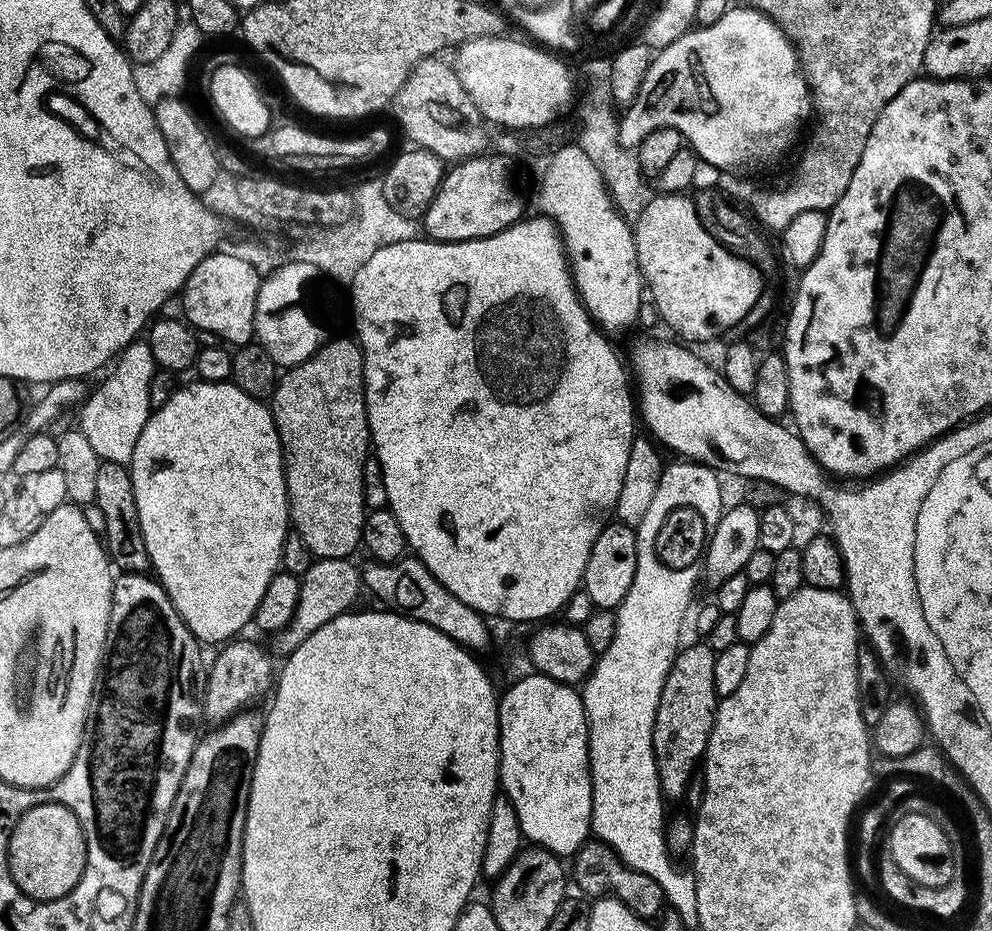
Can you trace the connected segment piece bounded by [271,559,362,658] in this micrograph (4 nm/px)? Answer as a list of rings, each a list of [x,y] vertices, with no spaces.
[[[317,559],[310,566],[310,570],[306,570],[292,619],[271,637],[271,651],[277,657],[280,655],[280,658],[287,658],[291,652],[298,650],[298,646],[302,646],[302,642],[306,642],[306,638],[310,638],[310,634],[314,634],[314,630],[326,626],[326,622],[338,618],[355,605],[352,603],[359,598],[360,592],[362,593],[362,572],[352,563],[351,559]]]

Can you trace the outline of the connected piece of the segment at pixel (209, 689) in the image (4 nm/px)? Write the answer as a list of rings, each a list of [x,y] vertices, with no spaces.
[[[236,638],[225,643],[206,672],[204,695],[202,697],[202,716],[205,721],[213,720],[213,725],[219,726],[231,716],[251,709],[260,699],[267,697],[274,688],[273,657],[267,651],[263,652],[252,640]]]

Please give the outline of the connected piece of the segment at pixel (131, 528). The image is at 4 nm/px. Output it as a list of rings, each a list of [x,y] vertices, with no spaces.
[[[105,460],[98,466],[94,494],[98,509],[102,510],[106,530],[102,535],[104,551],[108,559],[121,573],[147,573],[150,565],[146,554],[146,538],[142,538],[142,526],[138,522],[138,506],[134,502],[132,474],[125,465]]]

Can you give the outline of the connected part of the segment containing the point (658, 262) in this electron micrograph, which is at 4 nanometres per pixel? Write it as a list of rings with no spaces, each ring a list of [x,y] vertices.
[[[653,195],[646,210],[635,217],[634,235],[647,295],[657,304],[661,321],[668,323],[681,341],[712,342],[723,337],[758,301],[761,269],[725,247],[701,224],[691,195]]]

